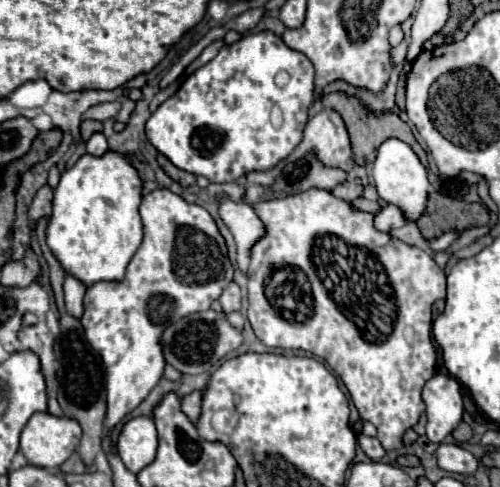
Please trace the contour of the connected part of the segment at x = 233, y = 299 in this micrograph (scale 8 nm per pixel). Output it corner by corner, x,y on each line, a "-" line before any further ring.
230,283
224,293
220,295
220,303
222,303
222,309
224,313
232,313
232,311
240,311
240,301
242,301
242,295
240,295
240,287
236,283

